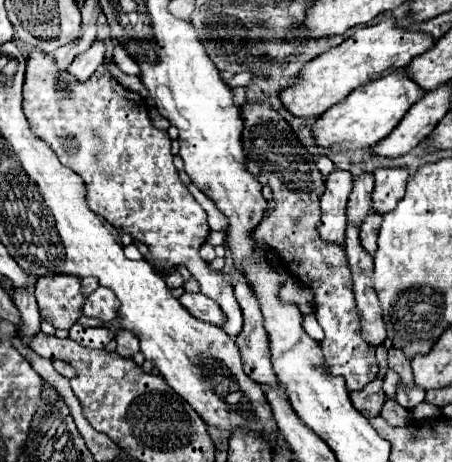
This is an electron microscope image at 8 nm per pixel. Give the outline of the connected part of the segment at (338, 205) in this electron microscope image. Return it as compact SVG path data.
M334 170L326 182L326 190L320 198L322 218L318 222L318 234L326 242L334 242L344 248L346 238L346 202L352 190L352 178L344 170Z

